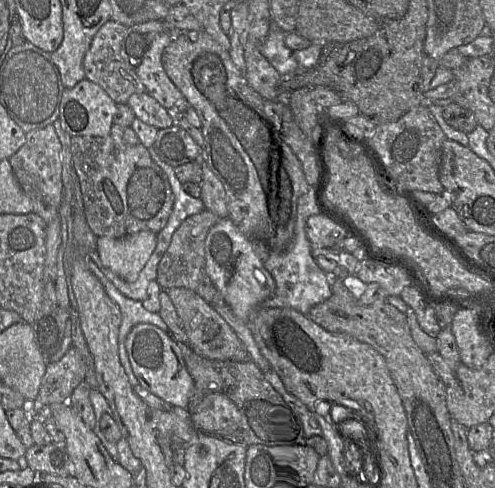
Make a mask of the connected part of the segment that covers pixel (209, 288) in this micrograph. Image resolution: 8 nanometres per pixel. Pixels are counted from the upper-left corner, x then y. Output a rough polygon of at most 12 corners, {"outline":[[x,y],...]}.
{"outline":[[204,209],[173,233],[158,264],[162,290],[186,288],[227,305],[205,271],[205,239],[218,219]]}

